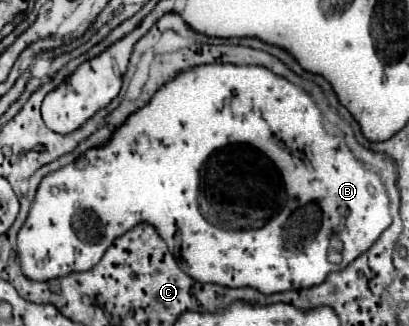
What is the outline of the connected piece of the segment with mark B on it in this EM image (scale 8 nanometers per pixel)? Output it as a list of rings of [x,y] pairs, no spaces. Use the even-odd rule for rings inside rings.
[[[211,63],[211,65],[191,67],[189,71],[181,71],[173,81],[165,83],[165,87],[161,87],[145,107],[135,111],[115,131],[115,135],[109,139],[109,143],[105,147],[89,149],[83,155],[83,159],[77,159],[75,163],[69,163],[67,167],[43,177],[43,181],[39,183],[35,201],[33,201],[33,205],[29,209],[27,221],[23,223],[23,227],[17,233],[17,255],[19,255],[19,261],[21,261],[23,273],[31,281],[49,281],[49,279],[57,279],[57,277],[63,277],[63,275],[69,275],[69,273],[89,271],[91,267],[95,267],[101,261],[101,257],[105,255],[109,245],[117,237],[121,237],[123,233],[133,229],[137,223],[149,223],[159,231],[159,235],[167,243],[171,255],[177,259],[179,267],[191,279],[197,279],[199,283],[217,283],[217,285],[223,285],[223,287],[253,287],[253,289],[269,295],[269,293],[281,293],[281,291],[291,291],[291,289],[307,289],[307,287],[319,285],[319,283],[325,281],[325,277],[331,271],[345,269],[355,257],[365,253],[379,239],[379,235],[391,225],[391,215],[389,215],[389,199],[387,199],[387,193],[383,189],[383,183],[381,183],[379,175],[365,169],[365,165],[359,163],[353,157],[353,153],[345,145],[343,137],[329,135],[323,129],[321,113],[319,113],[315,101],[301,87],[297,87],[291,81],[271,73],[267,67]],[[217,227],[223,227],[223,229],[249,229],[249,231],[223,231],[223,229],[217,229]],[[333,235],[337,235],[343,241],[343,261],[339,265],[335,265],[335,263],[331,263],[327,259],[329,241],[331,241]]]

